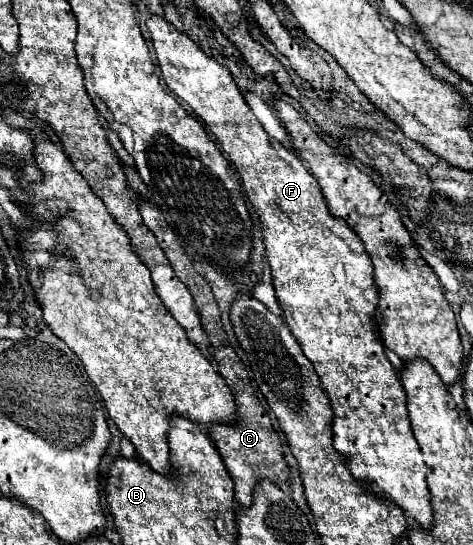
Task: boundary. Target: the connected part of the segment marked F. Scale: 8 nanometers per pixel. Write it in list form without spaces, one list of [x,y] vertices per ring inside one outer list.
[[[150,16],[150,18],[146,20],[146,26],[148,26],[150,34],[152,34],[152,44],[154,44],[154,50],[156,50],[158,64],[160,64],[160,70],[162,70],[162,76],[164,76],[166,86],[168,86],[180,100],[184,100],[184,102],[192,108],[192,112],[194,112],[198,118],[202,118],[204,124],[210,128],[210,132],[216,136],[216,140],[218,140],[222,152],[228,154],[228,158],[232,160],[234,168],[238,170],[238,176],[240,176],[240,180],[242,180],[242,190],[244,190],[246,198],[248,198],[250,204],[256,208],[256,214],[258,214],[258,218],[260,218],[262,232],[264,232],[266,258],[268,258],[268,264],[270,264],[274,290],[276,290],[276,296],[278,296],[278,304],[280,304],[280,308],[282,308],[282,312],[284,312],[282,316],[284,316],[286,324],[290,326],[292,334],[296,336],[296,340],[300,342],[300,346],[302,346],[306,358],[308,358],[308,360],[312,362],[312,366],[316,368],[316,374],[318,374],[318,378],[320,378],[320,386],[322,386],[322,390],[324,390],[324,392],[328,394],[328,398],[330,398],[330,406],[332,406],[332,412],[334,412],[334,416],[332,416],[332,440],[334,440],[334,448],[336,448],[342,456],[346,456],[346,466],[350,468],[352,476],[358,478],[372,494],[396,502],[396,504],[398,504],[402,510],[406,510],[422,528],[430,528],[430,524],[432,524],[432,506],[430,506],[430,494],[428,494],[428,486],[426,486],[426,466],[424,466],[424,460],[422,460],[418,442],[416,442],[416,438],[414,438],[414,434],[412,434],[412,428],[410,428],[410,418],[408,418],[408,410],[406,410],[406,394],[404,394],[404,388],[402,388],[402,384],[400,384],[398,372],[396,372],[396,370],[392,368],[392,364],[388,362],[388,358],[386,358],[386,354],[384,354],[384,348],[382,348],[382,342],[380,342],[380,338],[376,336],[374,326],[372,326],[372,312],[374,312],[376,302],[378,302],[378,290],[374,288],[372,262],[370,262],[370,258],[368,258],[368,254],[366,254],[366,250],[364,250],[364,246],[362,246],[362,240],[358,240],[358,234],[356,234],[354,230],[346,228],[344,220],[330,216],[328,206],[326,206],[326,200],[324,200],[324,196],[322,196],[322,192],[320,192],[320,186],[318,186],[316,178],[308,172],[308,168],[304,168],[302,160],[300,160],[296,154],[288,152],[276,138],[272,138],[272,136],[266,134],[266,130],[262,128],[262,124],[256,120],[256,116],[254,116],[254,114],[250,112],[250,108],[246,106],[246,102],[244,102],[244,98],[242,98],[242,94],[240,94],[240,90],[238,90],[238,86],[236,86],[236,82],[234,82],[234,78],[232,78],[232,74],[230,74],[228,68],[220,66],[220,64],[214,62],[208,54],[200,52],[200,46],[198,46],[194,40],[190,40],[188,36],[184,36],[180,30],[176,30],[172,24],[168,24],[162,16]]]

